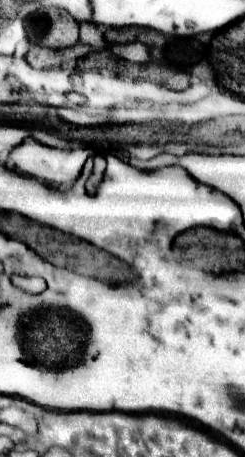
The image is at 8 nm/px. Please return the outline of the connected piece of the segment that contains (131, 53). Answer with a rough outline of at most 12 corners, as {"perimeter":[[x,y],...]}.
{"perimeter":[[143,43],[109,47],[129,63],[147,63],[149,49]]}

